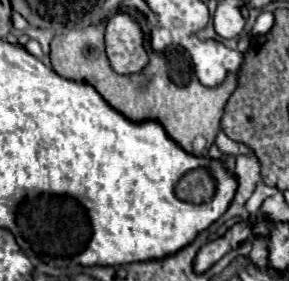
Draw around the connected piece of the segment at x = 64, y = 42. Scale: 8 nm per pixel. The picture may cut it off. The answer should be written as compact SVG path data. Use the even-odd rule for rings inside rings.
M104 23L96 27L84 27L82 31L56 35L50 47L52 47L50 51L52 69L58 75L72 81L80 81L80 83L90 83L110 107L114 107L116 111L120 111L126 119L134 123L158 121L166 129L170 139L174 139L184 151L190 151L190 145L196 135L202 135L208 143L214 143L220 131L220 117L222 117L224 105L238 84L237 74L230 73L224 83L220 83L218 87L212 87L212 89L204 87L194 73L192 61L190 61L190 73L178 73L178 77L172 79L166 55L162 57L152 55L150 59L160 59L160 65L158 67L152 65L154 69L150 69L154 71L154 81L146 91L138 91L138 75L118 75L110 67L110 61L104 49Z

